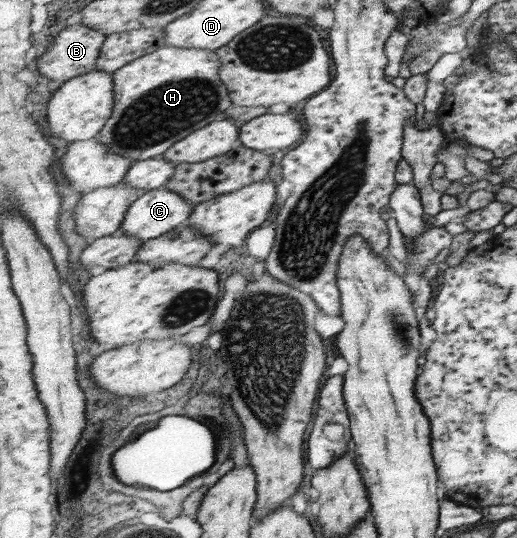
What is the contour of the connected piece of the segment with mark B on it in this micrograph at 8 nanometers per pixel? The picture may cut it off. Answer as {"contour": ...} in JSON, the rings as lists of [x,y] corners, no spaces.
{"contour":[[[84,23],[69,25],[62,29],[54,37],[54,41],[45,48],[45,52],[37,60],[37,70],[40,70],[40,73],[49,79],[60,83],[96,71],[98,56],[101,56],[106,38],[108,38],[106,33],[90,25],[84,25]]]}

